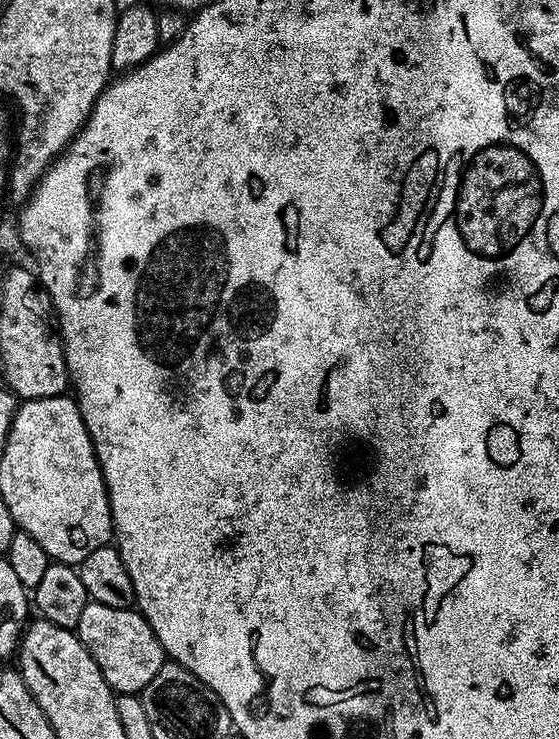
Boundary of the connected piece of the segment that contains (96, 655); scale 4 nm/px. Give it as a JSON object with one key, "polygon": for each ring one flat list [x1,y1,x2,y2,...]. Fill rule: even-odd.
{"polygon":[[89,602,86,610,82,610,82,618,78,618,75,633,80,637,86,650,94,658,98,670,102,670,102,678,116,694,139,694,162,670,166,662,164,647,158,642,152,627,132,608,115,608]]}

